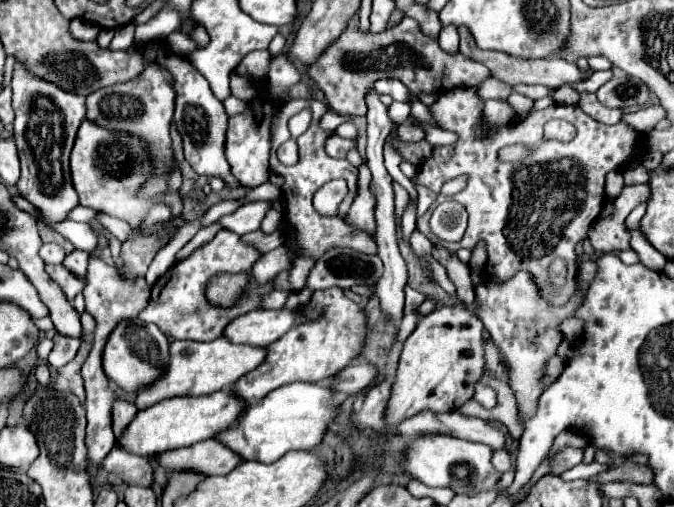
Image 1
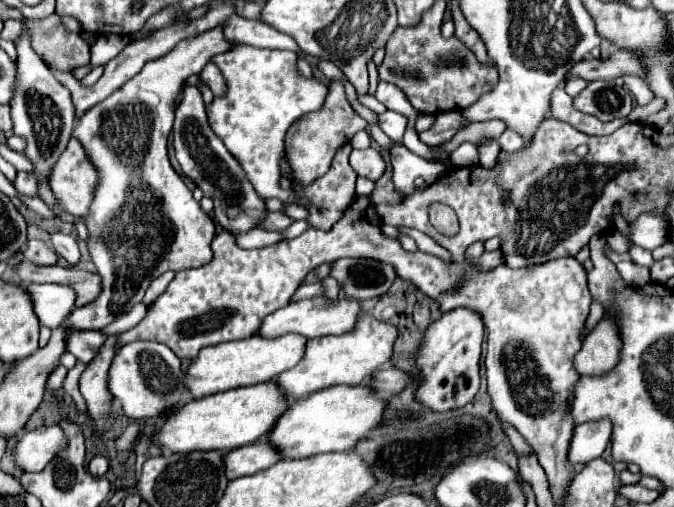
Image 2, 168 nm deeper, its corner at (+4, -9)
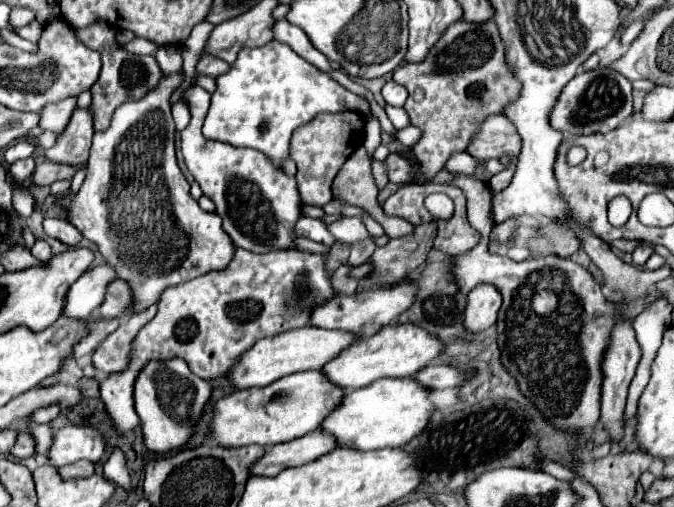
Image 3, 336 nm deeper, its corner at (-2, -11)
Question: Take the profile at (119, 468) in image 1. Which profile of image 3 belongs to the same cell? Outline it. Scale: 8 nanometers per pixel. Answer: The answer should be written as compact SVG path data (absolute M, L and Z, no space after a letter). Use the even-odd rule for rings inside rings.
M80 460L80 462L68 464L64 468L58 468L58 472L64 478L86 478L86 476L92 476L94 470L96 470L96 464L90 462L90 460Z

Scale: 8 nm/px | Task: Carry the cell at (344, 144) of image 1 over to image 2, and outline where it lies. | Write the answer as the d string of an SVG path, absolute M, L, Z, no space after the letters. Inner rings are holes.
M368 148L368 150L352 150L352 154L350 154L350 166L354 168L354 172L358 176L370 178L374 182L386 172L386 160L374 148Z

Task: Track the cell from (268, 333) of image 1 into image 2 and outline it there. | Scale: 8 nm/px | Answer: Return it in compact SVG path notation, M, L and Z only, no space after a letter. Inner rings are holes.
M312 298L312 300L298 300L290 302L288 306L276 310L270 314L264 324L260 326L260 336L264 338L278 338L288 332L302 334L306 338L318 338L318 336L328 336L328 334L346 334L354 330L358 316L362 314L362 306L358 300L352 298L342 298L342 300L328 300L328 298Z

